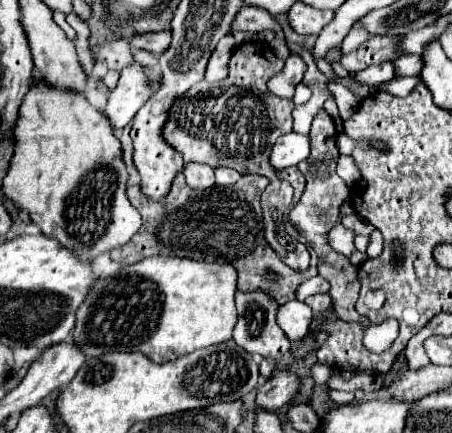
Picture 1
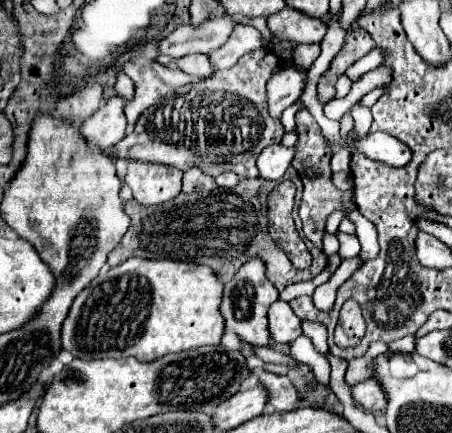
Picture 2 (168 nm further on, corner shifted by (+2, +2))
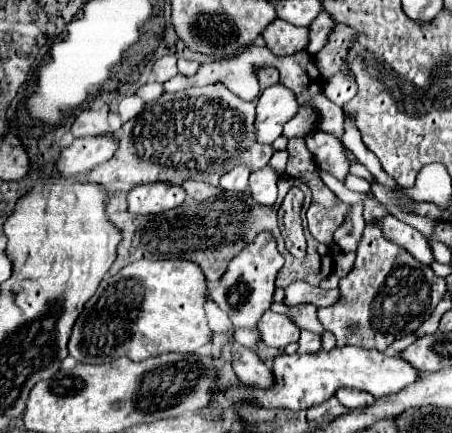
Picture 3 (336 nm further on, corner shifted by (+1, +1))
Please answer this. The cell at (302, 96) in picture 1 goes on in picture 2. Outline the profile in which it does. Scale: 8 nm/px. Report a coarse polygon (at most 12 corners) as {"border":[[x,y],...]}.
{"border":[[294,102],[282,112],[282,124],[286,132],[294,128],[294,116],[302,102]]}

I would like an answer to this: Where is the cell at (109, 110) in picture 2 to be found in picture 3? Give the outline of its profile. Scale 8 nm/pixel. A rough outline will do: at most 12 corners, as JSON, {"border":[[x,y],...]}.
{"border":[[113,137],[75,139],[55,167],[81,177],[117,151]]}

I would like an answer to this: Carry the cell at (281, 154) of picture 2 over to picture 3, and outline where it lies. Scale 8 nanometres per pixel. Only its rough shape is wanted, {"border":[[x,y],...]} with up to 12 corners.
{"border":[[267,165],[249,177],[255,205],[277,201],[277,173]]}

